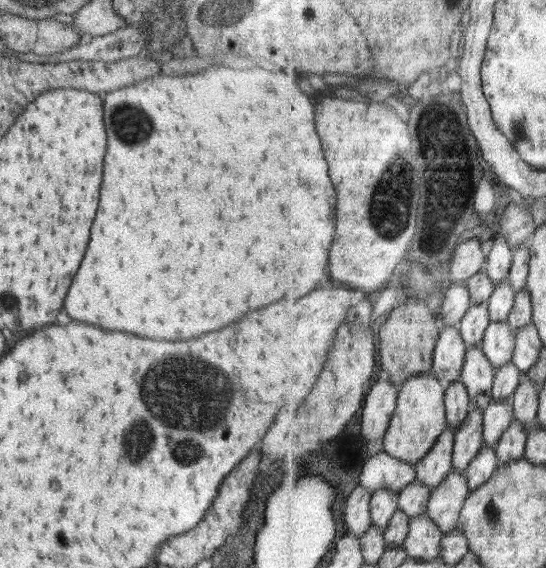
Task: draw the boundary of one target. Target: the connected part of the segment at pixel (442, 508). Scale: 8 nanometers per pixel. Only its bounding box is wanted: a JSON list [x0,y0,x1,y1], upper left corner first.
[428,468,471,535]

